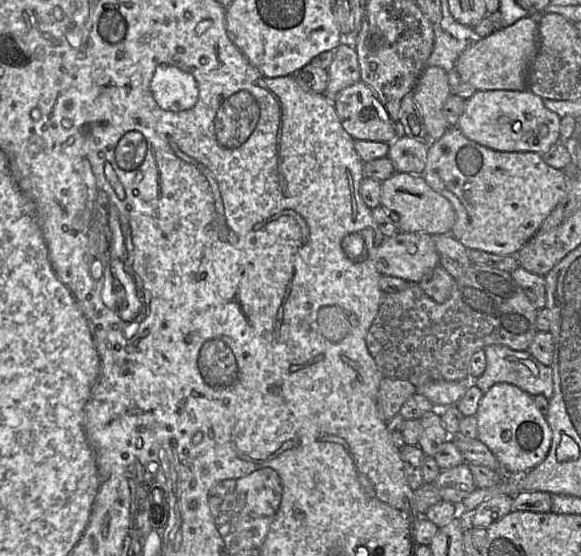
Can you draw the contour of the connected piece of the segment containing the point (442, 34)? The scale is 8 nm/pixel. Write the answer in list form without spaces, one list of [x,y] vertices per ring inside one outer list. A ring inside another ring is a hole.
[[[435,25],[434,45],[426,66],[438,66],[449,76],[451,90],[462,82],[455,69],[459,55],[471,44],[471,41],[458,40]]]

